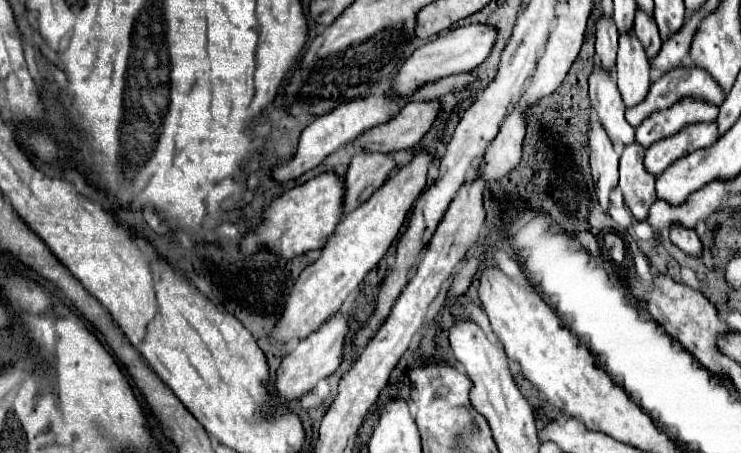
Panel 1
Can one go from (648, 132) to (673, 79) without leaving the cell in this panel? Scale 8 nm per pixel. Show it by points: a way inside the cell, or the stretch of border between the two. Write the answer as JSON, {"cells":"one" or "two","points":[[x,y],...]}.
{"cells":"two","points":[[635,129],[641,126],[641,123],[647,117],[657,113],[658,110],[670,109],[677,101],[684,100],[685,97],[691,97],[694,100]]}

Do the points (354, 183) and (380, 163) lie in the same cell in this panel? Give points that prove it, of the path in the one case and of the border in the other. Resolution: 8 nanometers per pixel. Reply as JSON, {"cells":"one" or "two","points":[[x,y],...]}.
{"cells":"one","points":[[356,185]]}

